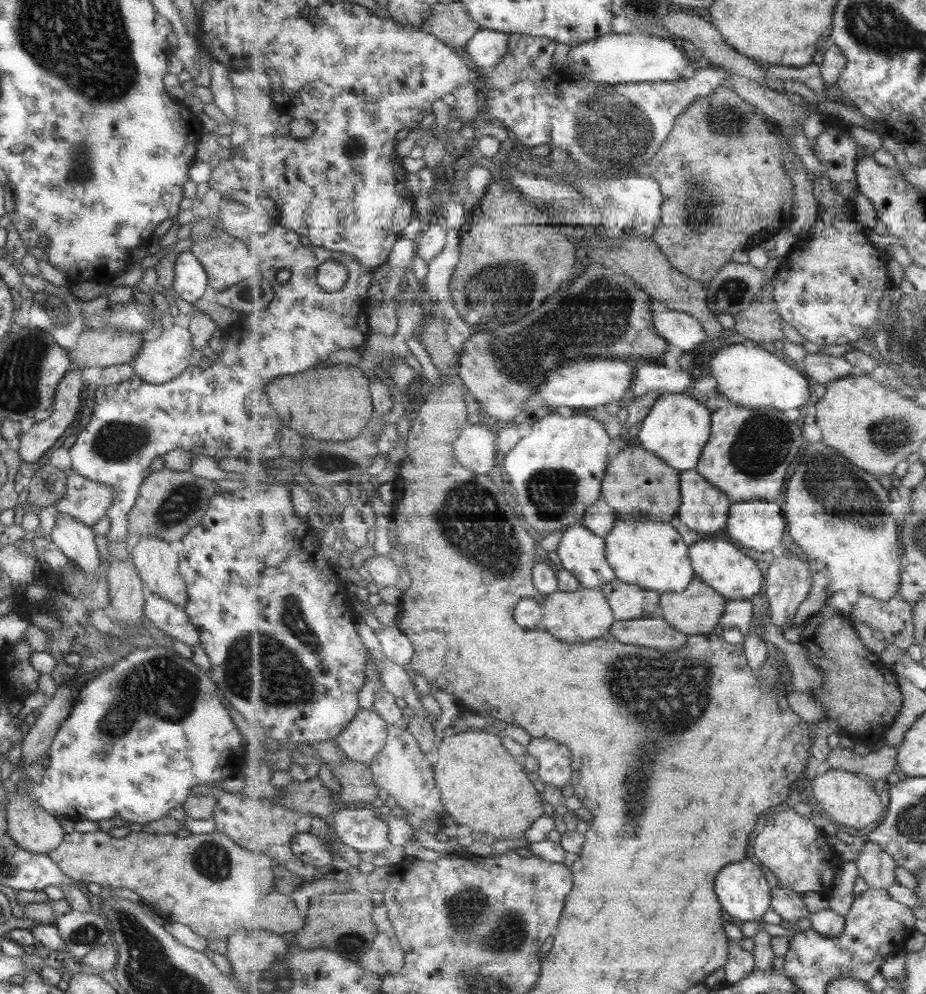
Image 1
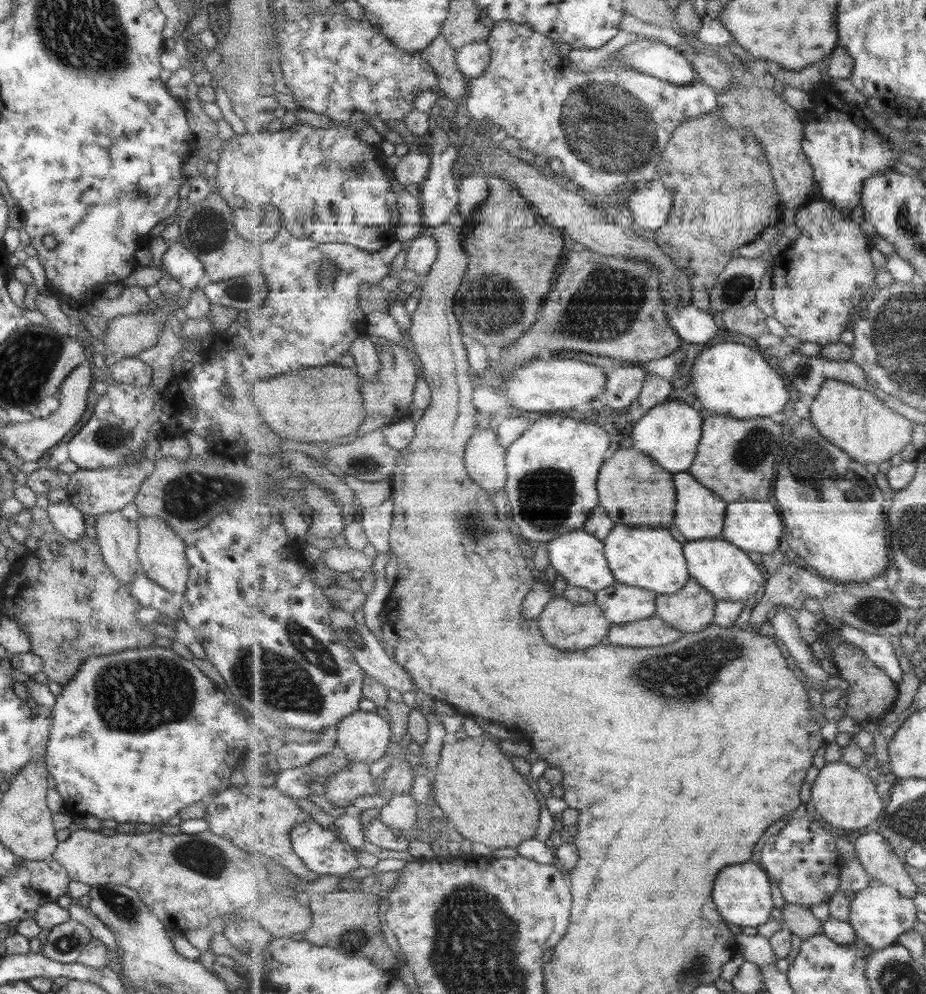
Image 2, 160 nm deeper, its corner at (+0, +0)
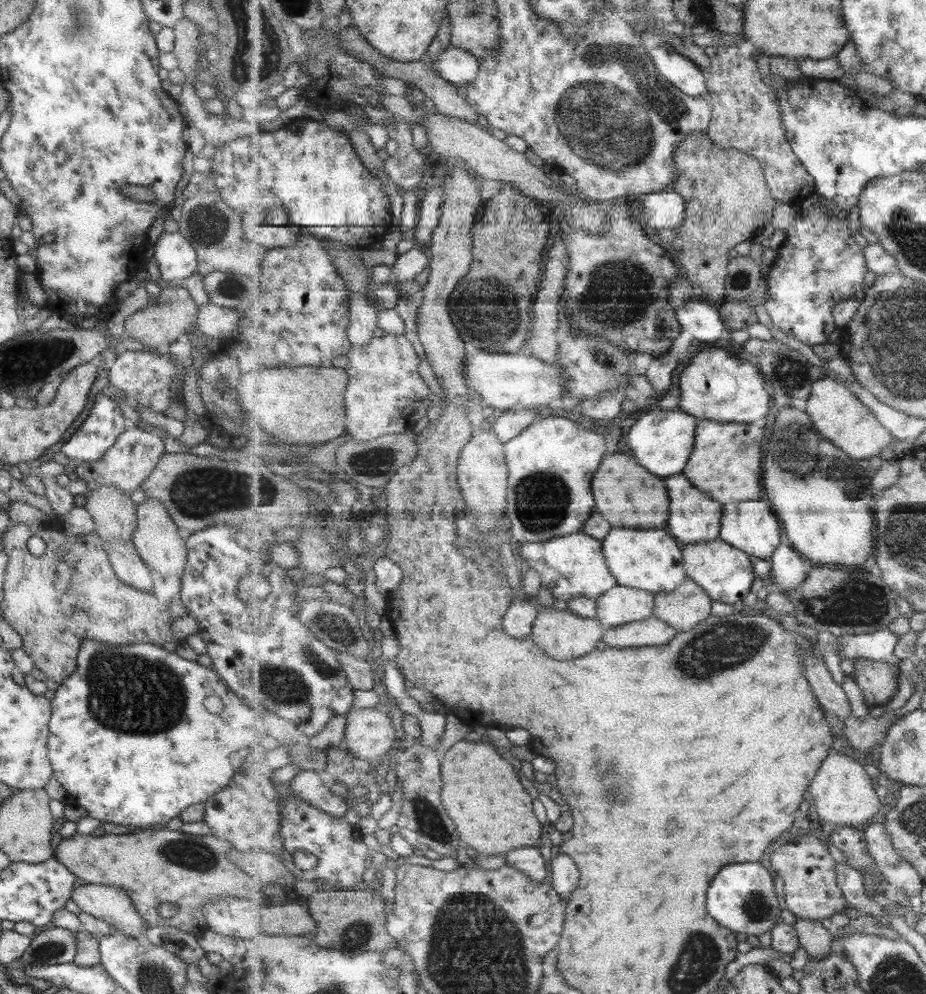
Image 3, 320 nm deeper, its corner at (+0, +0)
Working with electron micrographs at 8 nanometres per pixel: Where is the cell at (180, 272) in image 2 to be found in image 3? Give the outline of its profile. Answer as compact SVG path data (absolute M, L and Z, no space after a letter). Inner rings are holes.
M162 232L152 245L157 261L160 283L179 282L196 270L196 252L179 232Z

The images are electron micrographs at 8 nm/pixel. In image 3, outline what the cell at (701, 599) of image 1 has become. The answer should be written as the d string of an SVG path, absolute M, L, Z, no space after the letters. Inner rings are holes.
M687 578L676 591L656 594L654 616L689 632L711 616L713 601L696 580Z

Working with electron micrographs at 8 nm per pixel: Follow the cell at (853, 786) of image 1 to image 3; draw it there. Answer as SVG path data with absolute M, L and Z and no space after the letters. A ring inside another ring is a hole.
M831 752L808 790L817 820L833 822L840 826L864 828L883 816L889 800L875 785L875 780L865 771L865 763L841 752Z

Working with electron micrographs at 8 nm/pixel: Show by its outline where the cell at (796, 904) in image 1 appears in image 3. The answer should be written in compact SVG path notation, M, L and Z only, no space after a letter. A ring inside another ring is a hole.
M796 918L793 924L798 932L800 946L809 957L813 959L825 959L831 954L832 937L831 928L825 928L820 921Z

